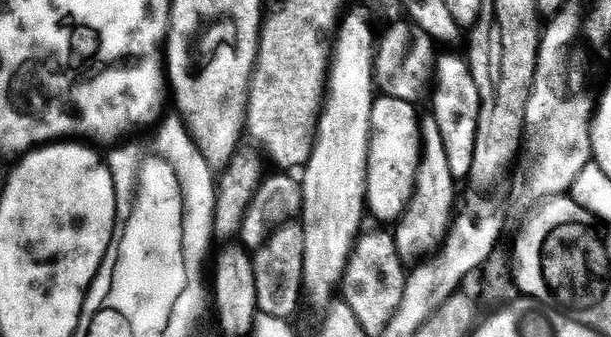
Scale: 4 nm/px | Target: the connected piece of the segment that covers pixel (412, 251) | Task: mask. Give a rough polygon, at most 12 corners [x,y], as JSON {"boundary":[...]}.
{"boundary":[[425,128],[414,197],[396,224],[414,265],[451,232],[456,180],[444,139]]}

